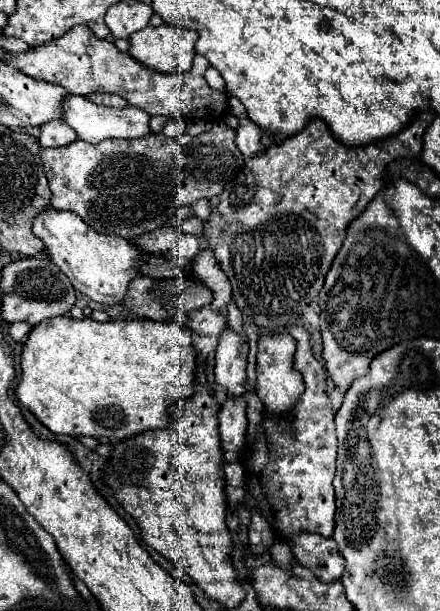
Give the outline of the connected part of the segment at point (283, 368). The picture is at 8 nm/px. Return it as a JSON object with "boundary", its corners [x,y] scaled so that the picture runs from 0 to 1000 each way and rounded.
{"boundary":[[[630,543],[630,547],[602,547],[584,560],[584,648],[593,651],[602,671],[616,678],[634,678],[639,671],[666,668],[666,661],[680,655],[680,645],[689,642],[689,619],[666,602],[666,583],[670,583],[670,556],[657,543]]]}

